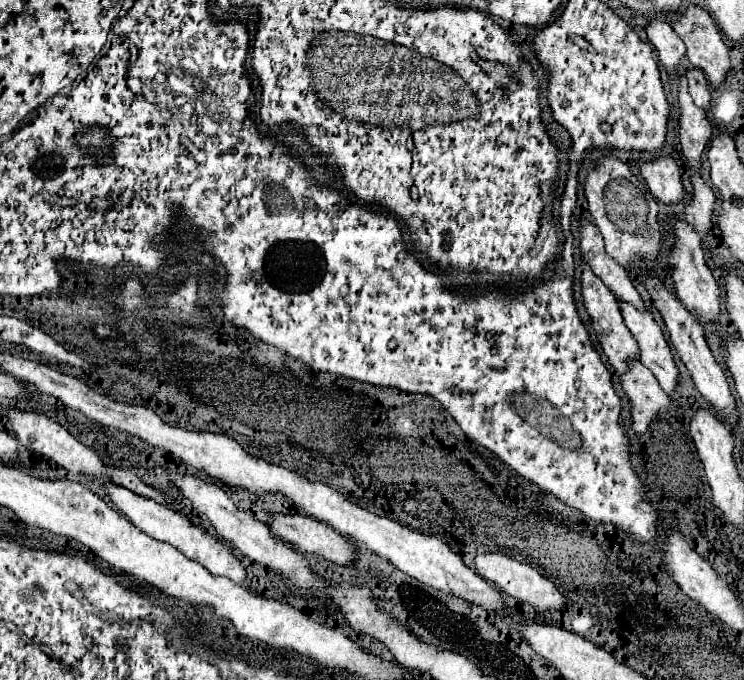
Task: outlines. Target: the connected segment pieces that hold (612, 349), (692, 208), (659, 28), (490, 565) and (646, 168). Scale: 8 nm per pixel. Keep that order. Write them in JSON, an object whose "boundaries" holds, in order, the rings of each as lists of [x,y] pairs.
{"boundaries":[[[[581,260],[581,270],[583,270],[583,274],[581,274],[583,306],[585,306],[587,314],[589,314],[589,320],[591,320],[593,328],[595,328],[595,334],[597,334],[597,340],[599,340],[599,344],[601,344],[601,348],[603,348],[603,352],[605,352],[609,364],[621,374],[621,372],[627,370],[625,360],[627,360],[629,356],[631,356],[631,358],[639,358],[639,356],[637,356],[637,348],[639,348],[639,346],[637,346],[637,342],[633,340],[631,332],[625,328],[623,316],[621,316],[621,312],[619,312],[619,308],[617,308],[617,302],[613,300],[615,296],[611,294],[611,290],[591,272],[591,268],[585,264],[585,260]]],[[[689,170],[689,180],[693,184],[691,200],[685,202],[685,220],[701,234],[707,236],[713,230],[711,212],[715,208],[715,194],[713,190],[703,182],[699,170]]],[[[649,20],[645,24],[645,34],[647,34],[647,42],[657,50],[661,64],[669,72],[675,72],[675,68],[679,66],[685,54],[685,46],[671,28],[671,24],[665,20]]],[[[479,554],[475,560],[477,560],[477,572],[481,576],[485,576],[485,580],[489,584],[495,584],[501,592],[507,592],[523,602],[529,602],[539,610],[563,610],[565,608],[565,604],[567,604],[565,596],[561,592],[557,592],[553,582],[543,578],[529,564],[521,564],[517,560],[511,560],[505,554]]],[[[655,156],[639,160],[639,176],[645,180],[653,198],[663,204],[679,204],[683,202],[683,184],[679,166],[671,156]]]]}

